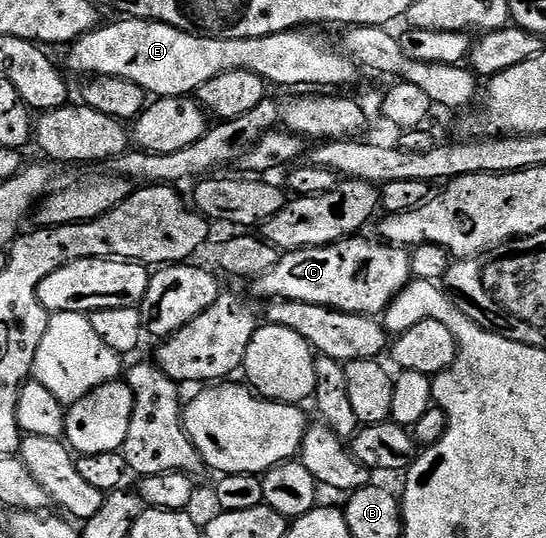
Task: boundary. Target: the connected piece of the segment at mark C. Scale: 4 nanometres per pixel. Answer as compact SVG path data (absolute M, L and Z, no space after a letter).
M349 237L337 243L327 243L325 247L303 247L297 251L283 252L274 266L255 280L257 293L264 298L264 301L289 299L332 307L335 311L345 311L355 315L383 316L393 297L400 294L413 278L412 257L405 248L383 241L371 243L368 239L360 238L364 237Z

